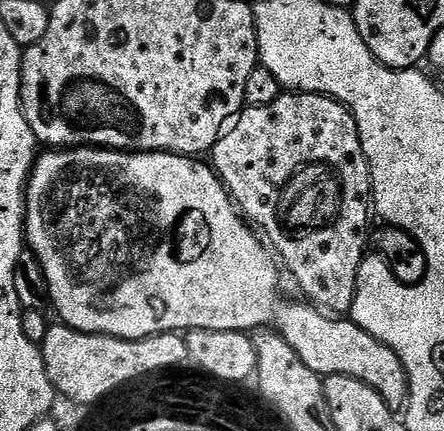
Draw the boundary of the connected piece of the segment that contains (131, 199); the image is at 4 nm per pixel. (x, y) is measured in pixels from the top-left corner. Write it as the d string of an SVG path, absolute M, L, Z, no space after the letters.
M63 148L60 150L45 150L37 157L33 172L29 175L29 187L25 194L25 239L28 251L43 266L47 274L47 286L51 290L53 299L51 308L58 312L60 323L80 332L94 332L104 336L117 336L120 340L142 340L148 336L158 336L161 332L188 333L194 328L199 330L215 330L216 332L252 333L254 330L264 329L277 316L276 331L286 340L307 362L311 370L324 378L326 376L350 376L375 390L387 402L387 406L394 410L404 409L409 403L409 379L405 373L403 362L395 350L383 346L371 334L353 323L349 318L334 318L322 309L308 303L288 304L287 301L277 301L277 287L281 280L277 277L279 264L271 258L263 243L262 237L243 219L237 210L237 205L230 198L221 177L213 171L208 163L191 156L177 156L174 152L118 152L115 148L95 148L82 150L80 148Z

